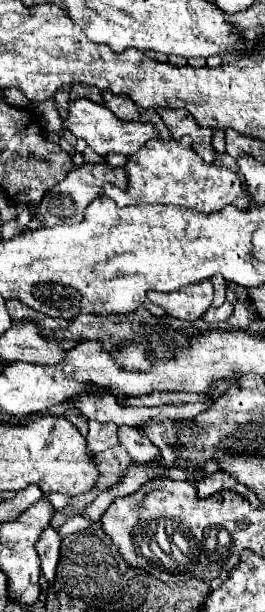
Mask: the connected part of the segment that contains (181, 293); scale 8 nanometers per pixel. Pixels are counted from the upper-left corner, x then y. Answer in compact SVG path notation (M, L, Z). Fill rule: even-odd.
M201 280L201 284L194 284L181 288L169 294L163 292L147 292L147 298L161 306L169 316L179 320L199 320L203 312L213 302L213 284L211 280Z

